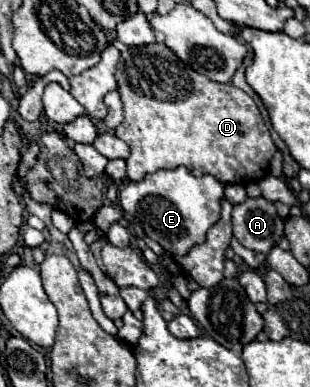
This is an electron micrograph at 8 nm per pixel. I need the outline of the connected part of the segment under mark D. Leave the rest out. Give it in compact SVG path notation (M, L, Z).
M164 42L132 46L122 52L116 66L116 82L124 104L124 120L114 132L130 146L130 156L126 160L130 180L142 180L146 174L156 170L174 170L176 166L186 166L194 176L212 174L222 184L256 182L268 174L268 164L276 146L258 106L244 90L232 84L208 80L188 68L188 64L184 64Z

